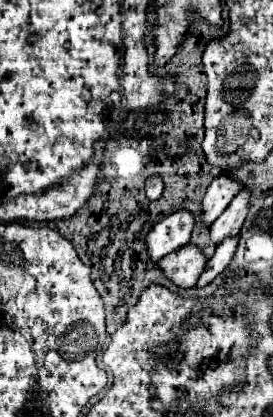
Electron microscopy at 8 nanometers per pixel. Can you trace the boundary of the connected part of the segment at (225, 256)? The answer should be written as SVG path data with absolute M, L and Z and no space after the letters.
M238 236L226 238L226 240L222 242L222 246L216 248L216 254L208 260L204 272L200 274L200 278L198 278L198 282L196 282L198 288L210 284L210 282L230 264L230 260L232 260L232 256L234 256L234 252L236 252L236 246L238 246Z

